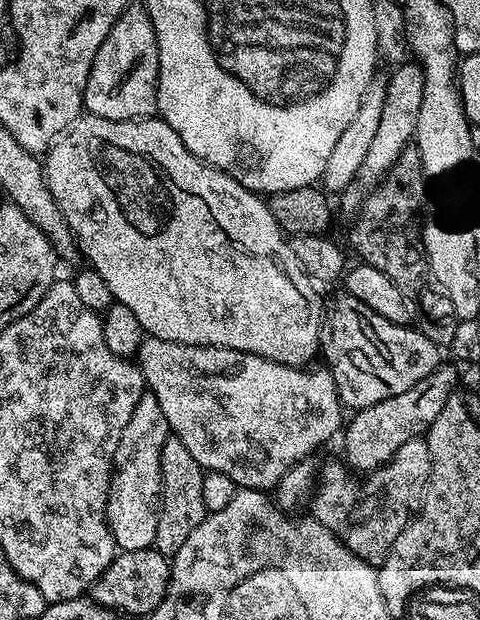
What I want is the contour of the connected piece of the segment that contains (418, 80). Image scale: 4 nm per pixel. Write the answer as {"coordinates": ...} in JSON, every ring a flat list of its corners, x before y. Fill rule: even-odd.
{"coordinates":[[404,60,388,75,385,102,382,105,380,125,376,129,372,143,361,162,357,176,344,189,339,198,347,212,357,212,367,195,382,182,382,177,397,160,397,156,414,139,417,114,421,110,421,99,424,95,424,76,418,62]]}

